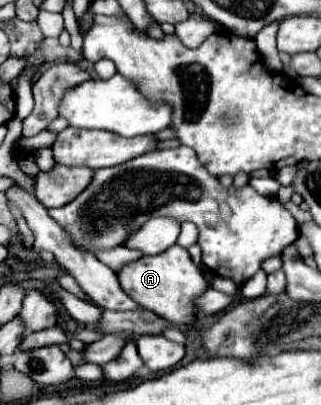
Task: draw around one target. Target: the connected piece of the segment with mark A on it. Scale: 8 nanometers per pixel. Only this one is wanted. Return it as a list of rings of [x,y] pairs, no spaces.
[[[178,244],[170,246],[168,250],[156,254],[156,256],[142,256],[126,268],[120,268],[118,280],[122,290],[138,302],[142,308],[156,312],[160,318],[172,322],[172,324],[190,324],[196,320],[192,300],[200,296],[208,286],[202,276],[202,270],[192,264],[190,254],[186,248],[180,248]]]

